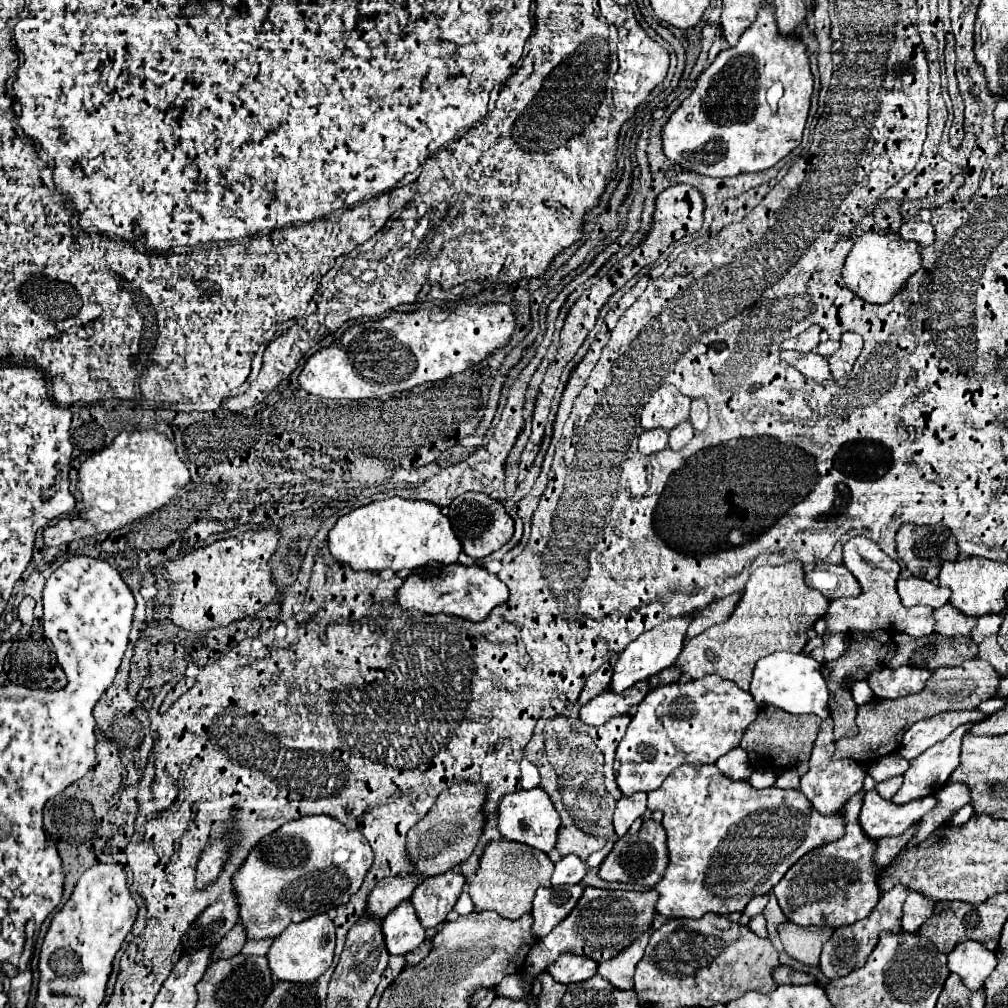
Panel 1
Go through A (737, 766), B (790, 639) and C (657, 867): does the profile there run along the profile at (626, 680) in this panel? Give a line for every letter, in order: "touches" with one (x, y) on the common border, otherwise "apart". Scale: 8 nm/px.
A: apart
B: touches (680, 652)
C: apart

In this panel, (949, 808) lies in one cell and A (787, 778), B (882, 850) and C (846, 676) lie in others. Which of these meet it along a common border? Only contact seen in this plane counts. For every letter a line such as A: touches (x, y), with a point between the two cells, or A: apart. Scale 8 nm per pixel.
A: apart
B: touches (914, 836)
C: apart

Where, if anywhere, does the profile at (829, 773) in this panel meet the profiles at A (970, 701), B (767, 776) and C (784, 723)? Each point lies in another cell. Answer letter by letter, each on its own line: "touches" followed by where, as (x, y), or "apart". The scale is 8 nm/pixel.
A: touches (843, 758)
B: apart
C: touches (814, 740)

